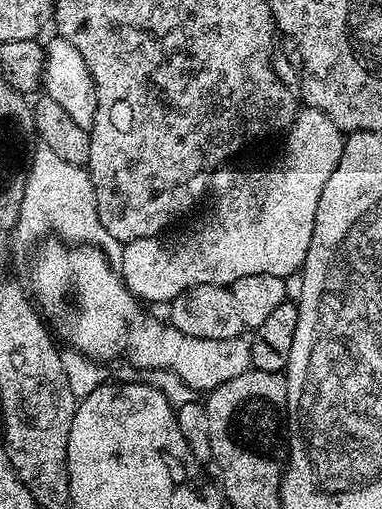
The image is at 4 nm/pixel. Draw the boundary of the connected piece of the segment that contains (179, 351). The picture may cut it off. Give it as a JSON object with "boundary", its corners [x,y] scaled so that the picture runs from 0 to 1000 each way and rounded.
{"boundary":[[[118,472],[94,485],[97,501],[86,507],[86,570],[97,576],[94,591],[128,609],[149,609],[162,593],[191,583],[191,601],[149,625],[160,639],[160,656],[181,670],[178,678],[204,695],[220,695],[264,715],[285,715],[293,703],[330,695],[335,717],[372,727],[445,727],[469,739],[492,758],[518,770],[545,770],[594,754],[594,747],[615,747],[615,739],[636,739],[657,723],[654,666],[597,664],[594,668],[531,668],[510,660],[490,660],[469,652],[440,631],[419,633],[387,617],[382,603],[327,562],[327,552],[301,528],[298,517],[277,507],[272,495],[251,483],[230,479],[183,479],[168,472]]]}

